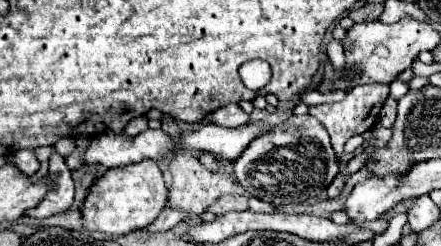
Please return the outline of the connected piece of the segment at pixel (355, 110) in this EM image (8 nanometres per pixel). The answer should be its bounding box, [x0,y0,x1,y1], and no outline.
[309,85,389,157]

